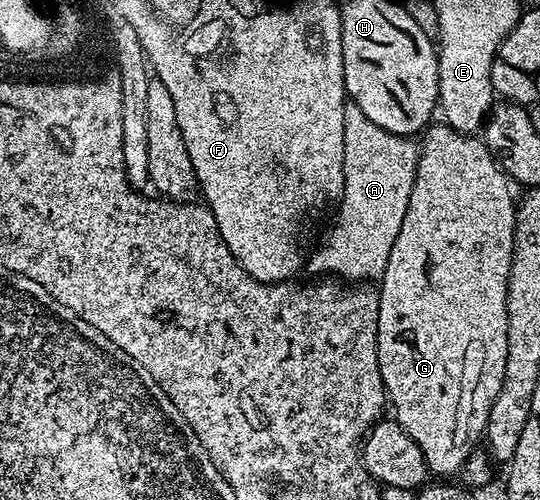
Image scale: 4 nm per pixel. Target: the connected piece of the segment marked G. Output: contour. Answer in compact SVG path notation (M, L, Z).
M433 122L428 125L422 136L422 147L420 149L420 157L418 158L418 170L414 178L414 190L410 190L410 206L406 206L406 218L402 218L402 230L398 230L398 238L394 238L394 246L390 249L390 258L386 262L386 270L378 281L378 291L380 293L380 301L378 302L378 338L376 339L376 349L378 350L378 370L382 374L382 382L387 399L390 401L390 408L394 413L394 419L404 428L406 434L414 442L418 444L418 449L424 455L424 461L428 464L429 473L438 475L440 478L452 478L452 476L463 469L464 464L477 451L479 442L485 435L488 427L488 419L490 418L490 406L494 406L494 398L498 398L498 390L502 390L502 378L506 374L506 346L508 345L508 311L506 310L506 302L508 301L508 279L510 278L510 266L512 265L512 255L514 254L514 234L516 233L516 209L517 201L512 200L512 188L509 177L506 175L503 167L498 163L497 157L491 148L484 143L483 139L477 138L472 134L465 134L454 130L448 124L443 122Z

